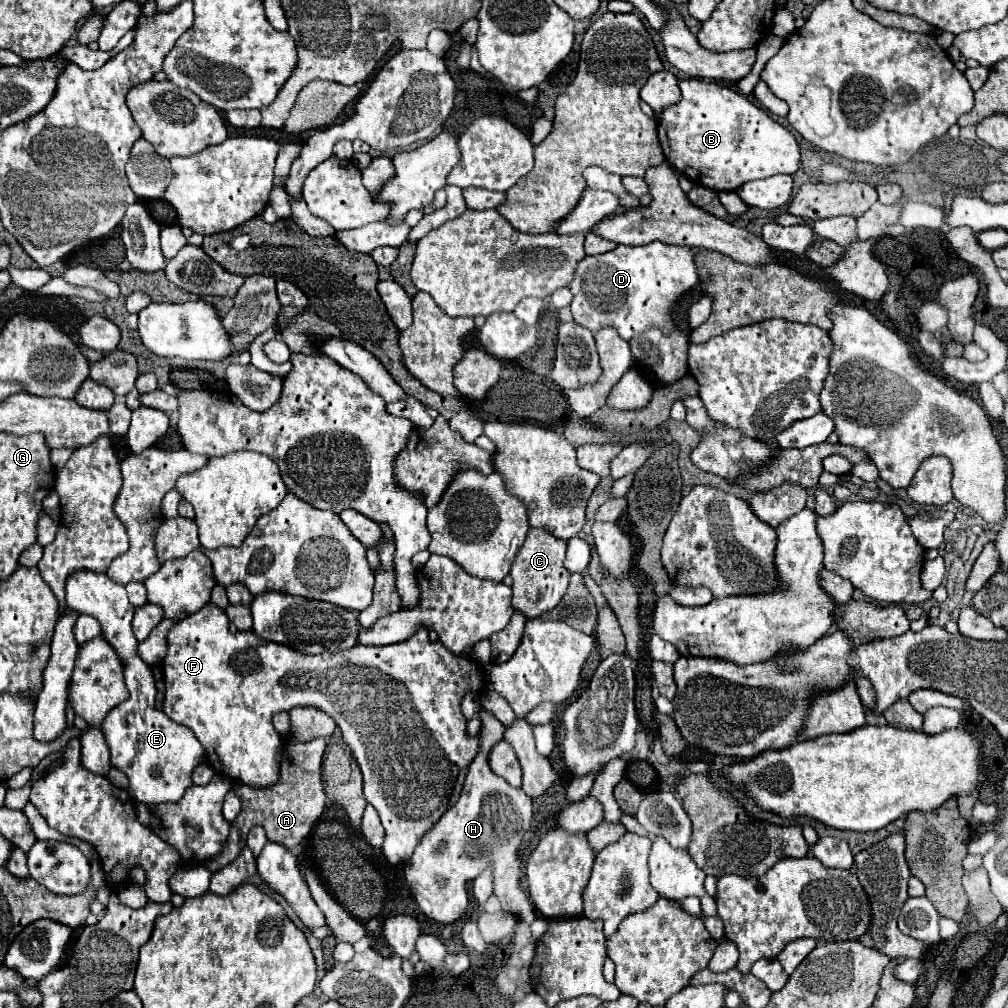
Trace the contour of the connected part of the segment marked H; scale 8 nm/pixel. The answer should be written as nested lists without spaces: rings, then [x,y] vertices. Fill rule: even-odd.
[[[480,709],[480,749],[468,767],[468,775],[460,793],[458,803],[448,809],[440,821],[422,837],[414,855],[410,857],[404,875],[406,883],[418,901],[418,907],[426,917],[438,923],[454,923],[458,921],[468,907],[468,883],[474,881],[488,863],[494,865],[494,893],[502,903],[502,909],[524,919],[534,913],[530,899],[520,889],[520,859],[518,847],[520,841],[530,827],[532,821],[532,799],[516,787],[510,787],[504,779],[492,773],[488,765],[488,753],[494,749],[498,741],[504,737],[504,725],[488,713],[488,709]],[[444,841],[446,849],[436,853],[436,845]]]

